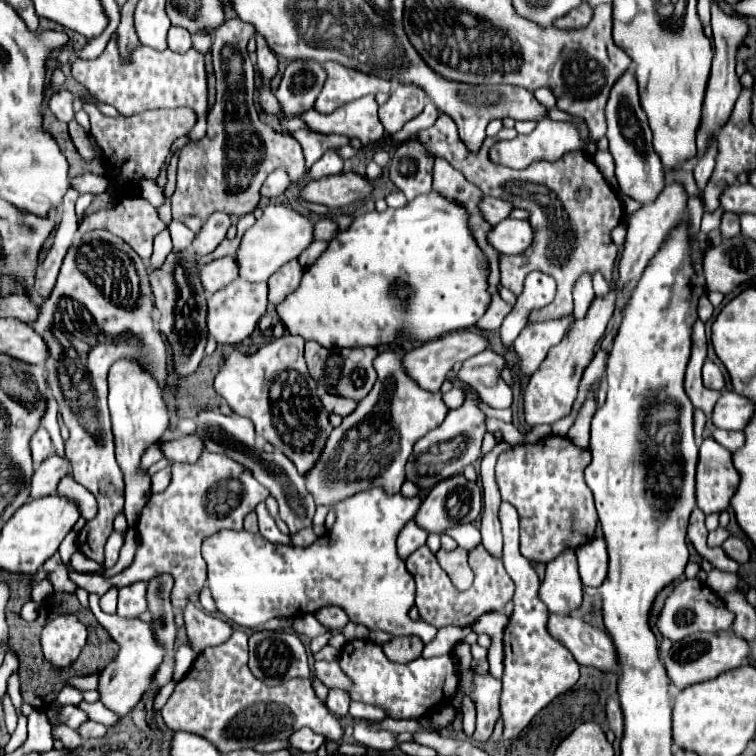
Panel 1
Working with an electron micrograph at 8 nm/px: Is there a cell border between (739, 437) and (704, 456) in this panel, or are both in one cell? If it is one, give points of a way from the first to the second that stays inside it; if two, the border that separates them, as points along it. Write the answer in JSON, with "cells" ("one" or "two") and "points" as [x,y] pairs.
{"cells":"two","points":[[710,437],[713,437],[721,446],[723,446],[723,448],[726,448],[727,450],[729,450],[729,452],[732,453]]}

